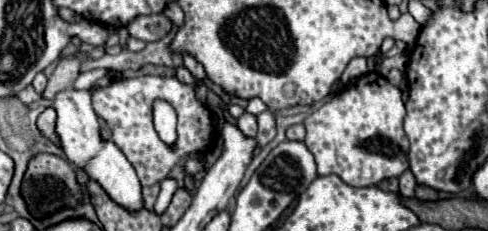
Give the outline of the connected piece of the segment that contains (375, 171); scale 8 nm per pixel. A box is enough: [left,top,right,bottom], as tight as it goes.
[303,72,409,186]

